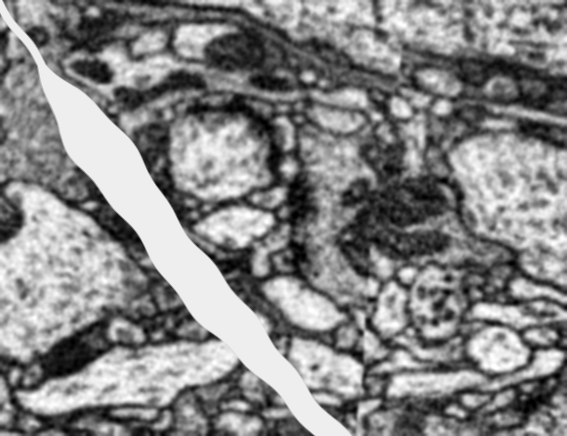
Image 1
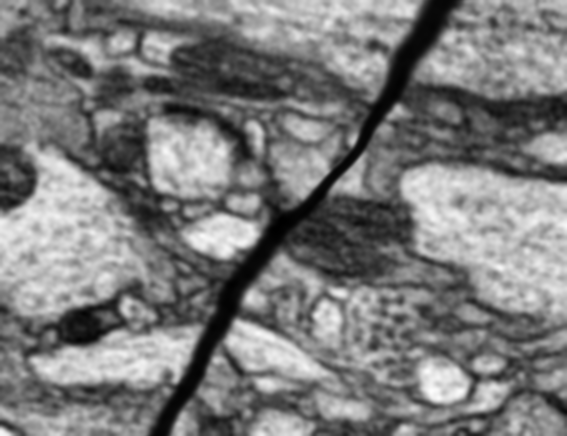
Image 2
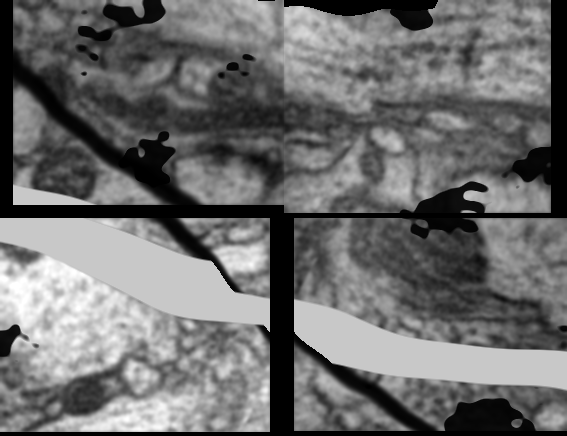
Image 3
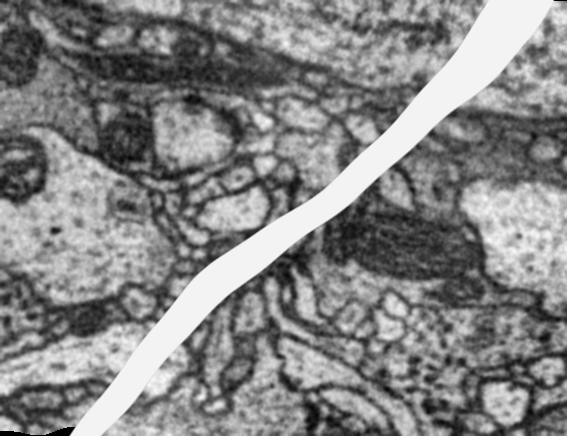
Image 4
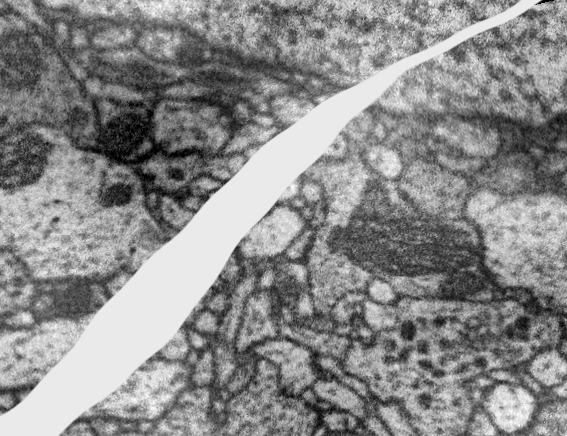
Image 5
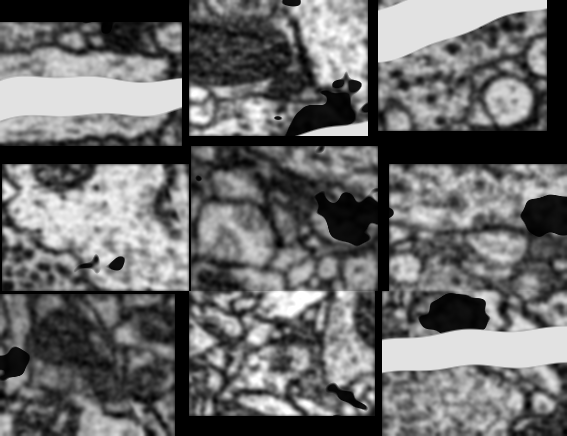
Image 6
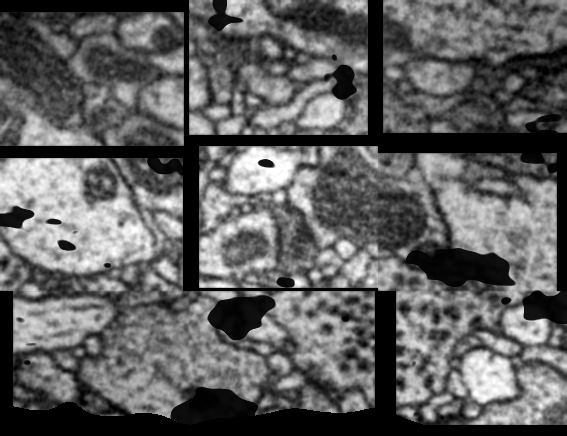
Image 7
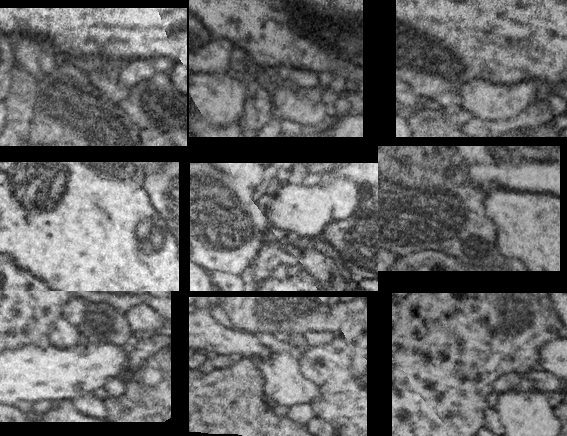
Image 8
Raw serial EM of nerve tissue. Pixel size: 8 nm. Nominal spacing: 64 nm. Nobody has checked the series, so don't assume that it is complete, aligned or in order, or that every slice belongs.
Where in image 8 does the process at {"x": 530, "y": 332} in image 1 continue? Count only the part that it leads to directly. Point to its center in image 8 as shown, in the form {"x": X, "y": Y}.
{"x": 566, "y": 358}

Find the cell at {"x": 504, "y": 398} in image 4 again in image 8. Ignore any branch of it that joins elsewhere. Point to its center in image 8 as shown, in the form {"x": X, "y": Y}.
{"x": 527, "y": 418}

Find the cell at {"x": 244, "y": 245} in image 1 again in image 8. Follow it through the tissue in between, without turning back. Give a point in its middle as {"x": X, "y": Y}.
{"x": 307, "y": 211}

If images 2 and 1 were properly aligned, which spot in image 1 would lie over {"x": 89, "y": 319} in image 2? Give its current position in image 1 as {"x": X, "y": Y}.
{"x": 77, "y": 347}

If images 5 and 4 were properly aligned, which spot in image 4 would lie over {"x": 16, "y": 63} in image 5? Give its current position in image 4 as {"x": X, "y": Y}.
{"x": 18, "y": 69}

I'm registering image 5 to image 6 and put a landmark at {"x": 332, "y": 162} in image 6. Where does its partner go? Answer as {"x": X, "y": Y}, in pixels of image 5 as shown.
{"x": 290, "y": 50}

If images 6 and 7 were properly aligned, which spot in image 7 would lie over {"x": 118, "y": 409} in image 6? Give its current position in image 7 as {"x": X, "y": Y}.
{"x": 64, "y": 122}

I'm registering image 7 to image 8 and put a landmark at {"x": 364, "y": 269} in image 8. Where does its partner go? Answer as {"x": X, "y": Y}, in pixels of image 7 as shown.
{"x": 334, "y": 227}

